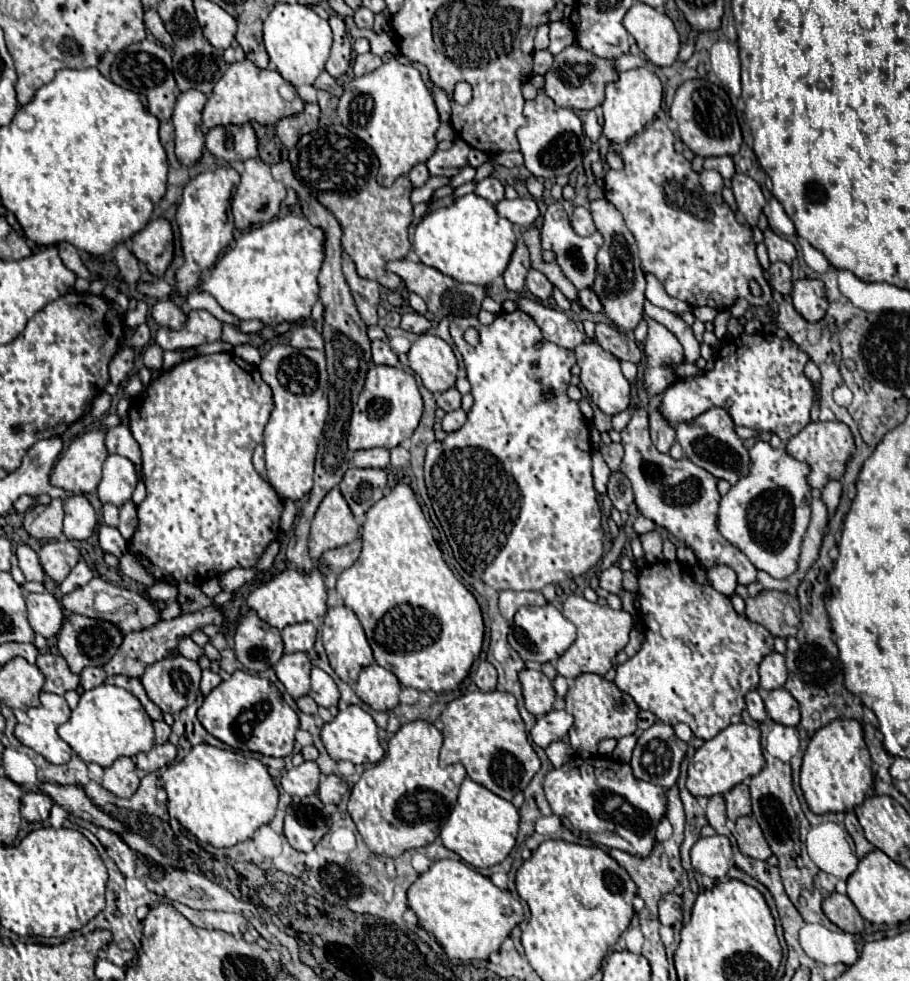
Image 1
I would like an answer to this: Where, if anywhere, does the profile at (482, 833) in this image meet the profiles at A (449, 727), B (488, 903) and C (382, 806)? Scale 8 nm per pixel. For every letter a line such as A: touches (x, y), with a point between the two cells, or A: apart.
A: touches (487, 789)
B: touches (470, 865)
C: touches (452, 808)

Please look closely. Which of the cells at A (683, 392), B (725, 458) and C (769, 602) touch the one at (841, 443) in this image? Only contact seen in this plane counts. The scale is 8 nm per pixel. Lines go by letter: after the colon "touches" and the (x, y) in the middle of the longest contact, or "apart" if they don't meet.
A: touches (798, 432)
B: apart
C: apart

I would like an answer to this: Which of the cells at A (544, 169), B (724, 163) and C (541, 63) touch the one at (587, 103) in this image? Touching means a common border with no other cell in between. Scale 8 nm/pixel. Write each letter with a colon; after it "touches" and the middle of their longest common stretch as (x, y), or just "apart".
A: touches (555, 103)
B: apart
C: touches (549, 67)

